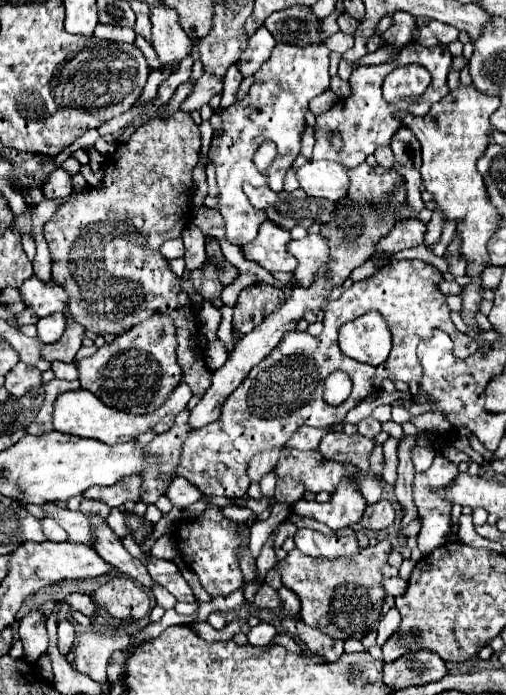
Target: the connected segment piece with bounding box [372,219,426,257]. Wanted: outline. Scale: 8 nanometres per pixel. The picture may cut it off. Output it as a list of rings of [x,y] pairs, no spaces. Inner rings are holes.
[[[418,219],[400,221],[398,225],[394,225],[394,229],[386,237],[382,237],[376,243],[372,257],[376,257],[376,255],[396,255],[398,251],[402,251],[406,247],[422,245],[424,233],[426,233],[426,225],[420,223]]]

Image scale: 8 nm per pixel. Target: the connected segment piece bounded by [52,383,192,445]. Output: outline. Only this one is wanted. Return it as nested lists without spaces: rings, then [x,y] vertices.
[[[188,383],[178,385],[178,389],[174,389],[174,393],[166,399],[166,405],[162,405],[162,409],[158,409],[158,413],[148,413],[148,415],[132,415],[132,413],[122,413],[116,409],[106,407],[102,401],[98,401],[98,397],[94,397],[90,391],[84,389],[76,389],[76,391],[68,391],[62,393],[56,401],[54,401],[54,411],[52,411],[52,425],[54,431],[66,433],[66,435],[76,435],[76,437],[90,437],[90,439],[100,439],[104,443],[116,445],[116,443],[126,443],[130,439],[136,439],[138,435],[142,435],[144,431],[148,431],[150,427],[158,433],[164,433],[166,429],[172,427],[174,417],[186,409],[188,401],[192,397],[192,389]]]

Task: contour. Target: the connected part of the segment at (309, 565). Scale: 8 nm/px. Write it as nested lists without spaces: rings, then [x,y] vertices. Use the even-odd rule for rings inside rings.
[[[382,539],[374,547],[362,549],[358,557],[350,559],[314,559],[304,555],[300,549],[292,549],[286,559],[276,563],[276,571],[282,575],[282,585],[294,591],[300,599],[300,619],[310,627],[334,639],[362,639],[374,629],[382,615],[384,587],[382,567],[388,561],[392,543]]]

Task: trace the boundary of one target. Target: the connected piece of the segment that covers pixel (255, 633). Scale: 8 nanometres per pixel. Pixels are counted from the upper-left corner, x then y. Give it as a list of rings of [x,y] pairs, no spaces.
[[[262,621],[262,623],[258,623],[256,627],[250,629],[250,633],[248,633],[248,643],[250,643],[250,645],[256,645],[256,647],[262,647],[262,645],[268,645],[268,643],[274,639],[274,635],[276,635],[274,625]]]

